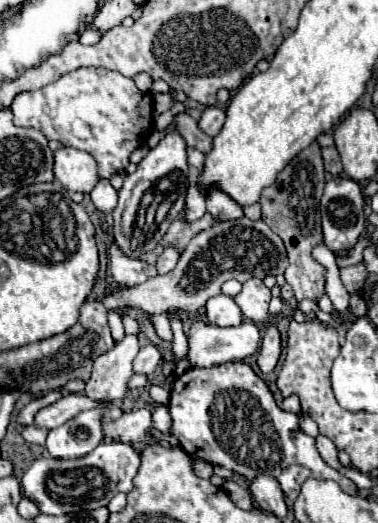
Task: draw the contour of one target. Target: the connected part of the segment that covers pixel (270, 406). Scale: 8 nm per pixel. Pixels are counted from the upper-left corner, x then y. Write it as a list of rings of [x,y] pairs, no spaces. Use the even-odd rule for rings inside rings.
[[[230,361],[222,363],[218,367],[190,367],[182,375],[178,375],[170,389],[170,401],[168,401],[172,427],[166,435],[180,441],[180,447],[196,461],[206,461],[212,465],[222,465],[234,473],[244,475],[248,481],[256,479],[258,475],[270,475],[274,477],[284,495],[288,499],[296,499],[300,493],[300,485],[304,479],[334,479],[346,493],[358,493],[358,487],[348,477],[340,475],[332,467],[328,467],[314,445],[314,439],[304,435],[298,429],[298,415],[284,411],[278,401],[274,399],[268,385],[260,379],[254,369],[244,361]]]

